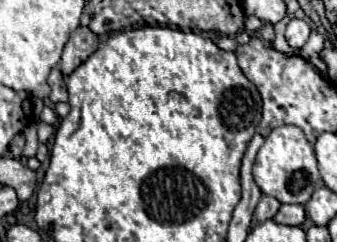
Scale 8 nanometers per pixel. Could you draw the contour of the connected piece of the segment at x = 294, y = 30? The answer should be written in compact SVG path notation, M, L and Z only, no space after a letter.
M293 18L293 20L287 24L287 30L285 30L287 44L289 44L291 48L295 48L295 50L303 48L303 46L307 44L307 40L309 40L309 32L311 32L311 28L309 28L309 24L307 24L305 20Z

